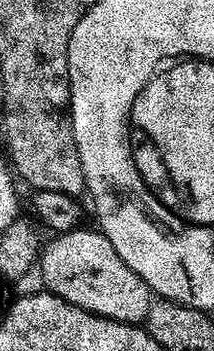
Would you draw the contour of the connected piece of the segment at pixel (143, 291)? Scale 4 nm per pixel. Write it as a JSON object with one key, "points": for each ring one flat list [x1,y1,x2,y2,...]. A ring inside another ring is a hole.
{"points":[[89,227,73,229,71,233,59,233,51,236,50,242,43,244,40,249,40,270,42,269,42,281,49,292,64,299,69,305,80,307,89,313,95,313,97,317,107,317,120,323,129,325,142,325,145,322,152,304,150,288,136,275,126,264,120,255,116,255,116,247,108,243,108,239,101,231,95,231]]}

